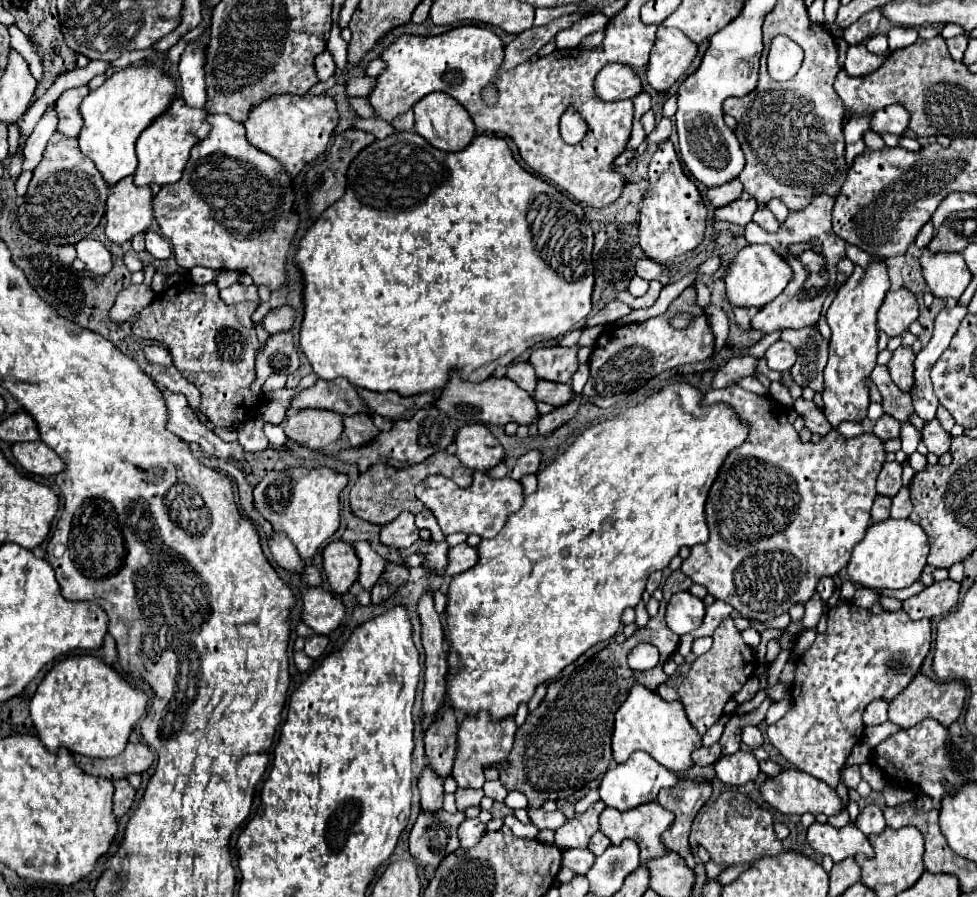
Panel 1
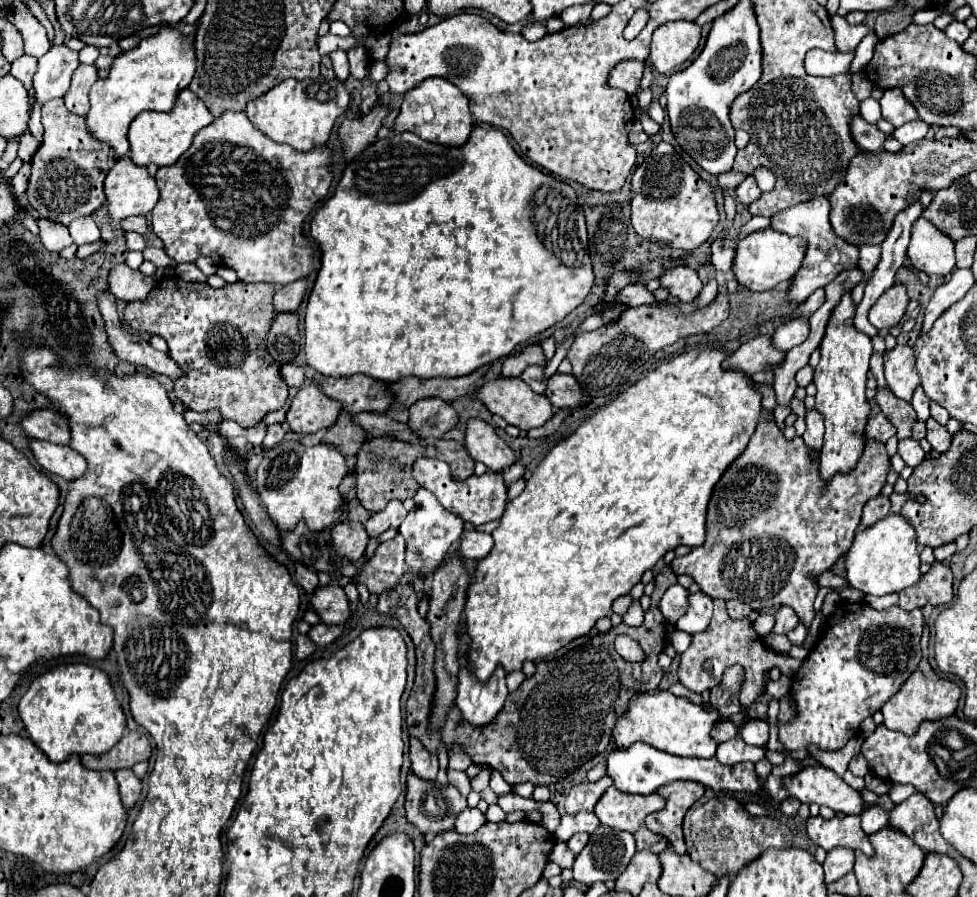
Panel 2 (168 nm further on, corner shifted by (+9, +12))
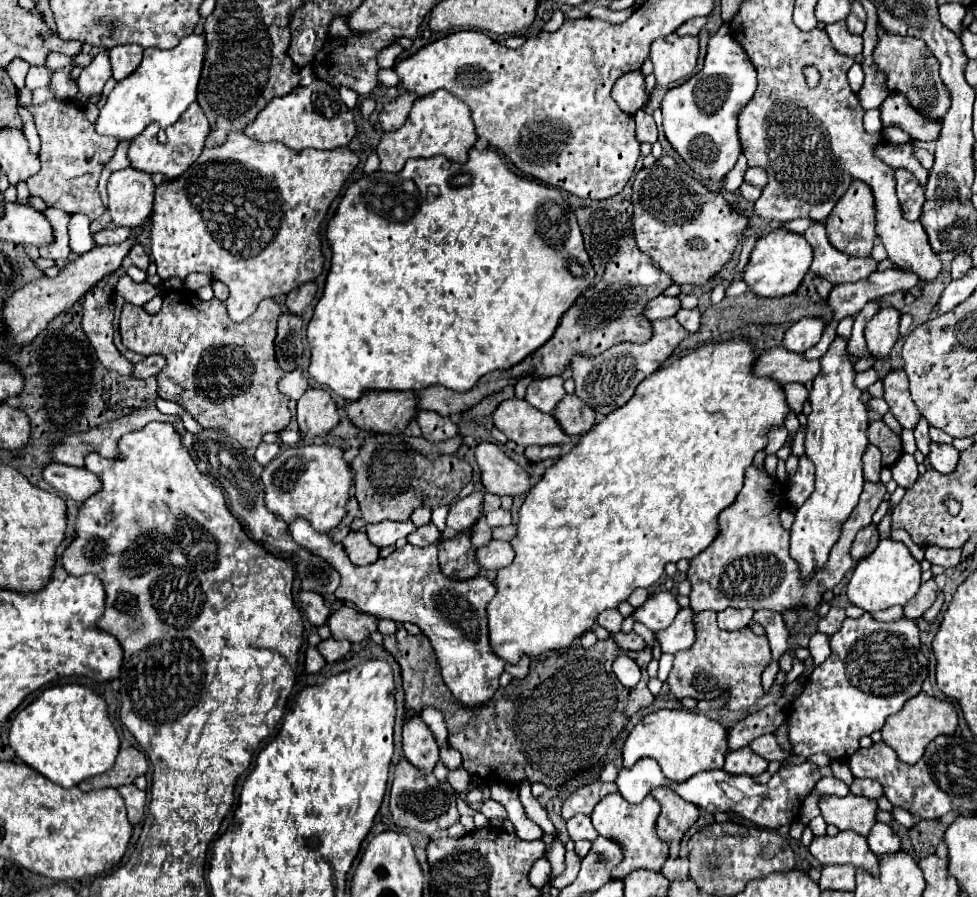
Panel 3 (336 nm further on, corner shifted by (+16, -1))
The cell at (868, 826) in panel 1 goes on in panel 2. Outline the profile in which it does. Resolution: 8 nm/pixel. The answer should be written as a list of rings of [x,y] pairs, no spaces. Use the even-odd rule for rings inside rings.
[[[867,807],[861,815],[861,823],[863,823],[863,831],[867,835],[877,833],[883,827],[889,827],[889,813],[879,809],[879,807]]]

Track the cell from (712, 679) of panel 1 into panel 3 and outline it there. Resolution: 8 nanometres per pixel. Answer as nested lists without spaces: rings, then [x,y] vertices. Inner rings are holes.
[[[710,610],[696,614],[694,620],[696,620],[696,642],[690,650],[676,654],[674,666],[668,676],[672,694],[678,700],[682,698],[710,700],[716,698],[720,690],[730,688],[732,692],[728,704],[730,710],[752,708],[764,696],[764,690],[760,686],[760,676],[764,668],[772,662],[772,652],[766,636],[756,636],[748,626],[736,632],[720,630],[716,624],[716,612]]]

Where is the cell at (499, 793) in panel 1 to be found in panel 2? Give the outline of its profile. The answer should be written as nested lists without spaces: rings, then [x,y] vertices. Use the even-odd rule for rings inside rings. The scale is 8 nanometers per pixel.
[[[491,771],[491,789],[493,789],[497,795],[501,795],[503,791],[509,791],[511,785],[501,777],[499,771]]]

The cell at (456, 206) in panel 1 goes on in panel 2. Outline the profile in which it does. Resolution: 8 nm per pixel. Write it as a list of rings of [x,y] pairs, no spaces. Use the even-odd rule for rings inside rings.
[[[475,127],[463,147],[443,147],[437,143],[427,143],[411,133],[391,133],[387,139],[377,141],[375,145],[361,151],[345,167],[335,195],[319,207],[311,221],[311,237],[319,241],[321,247],[321,269],[309,295],[305,315],[305,355],[307,363],[315,371],[331,377],[351,377],[355,373],[365,373],[375,379],[395,383],[401,377],[409,375],[469,375],[481,365],[509,355],[519,343],[525,343],[527,339],[559,323],[565,315],[569,315],[577,305],[583,303],[595,279],[589,257],[585,217],[581,205],[577,203],[573,187],[563,179],[547,175],[525,163],[499,129]]]

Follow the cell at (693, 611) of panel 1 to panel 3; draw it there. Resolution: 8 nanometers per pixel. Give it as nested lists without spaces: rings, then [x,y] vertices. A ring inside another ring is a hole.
[[[658,592],[656,596],[648,598],[640,608],[634,610],[634,618],[642,622],[652,632],[668,628],[672,624],[674,616],[678,614],[680,606],[676,602],[676,596],[670,592]]]

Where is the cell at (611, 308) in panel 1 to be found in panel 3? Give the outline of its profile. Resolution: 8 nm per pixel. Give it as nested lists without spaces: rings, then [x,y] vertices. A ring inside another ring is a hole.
[[[658,296],[652,302],[644,306],[644,316],[648,320],[658,320],[658,318],[668,318],[676,316],[680,310],[680,300],[678,298],[668,298],[668,296]]]

